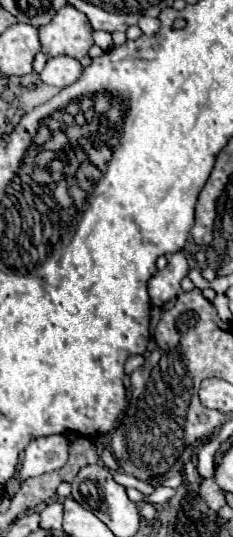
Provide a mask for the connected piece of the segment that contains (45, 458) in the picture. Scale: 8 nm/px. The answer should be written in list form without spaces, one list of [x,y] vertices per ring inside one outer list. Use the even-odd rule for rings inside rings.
[[[50,435],[50,437],[34,439],[24,451],[20,477],[28,479],[28,477],[56,471],[64,467],[68,457],[70,457],[70,441],[64,435]]]

